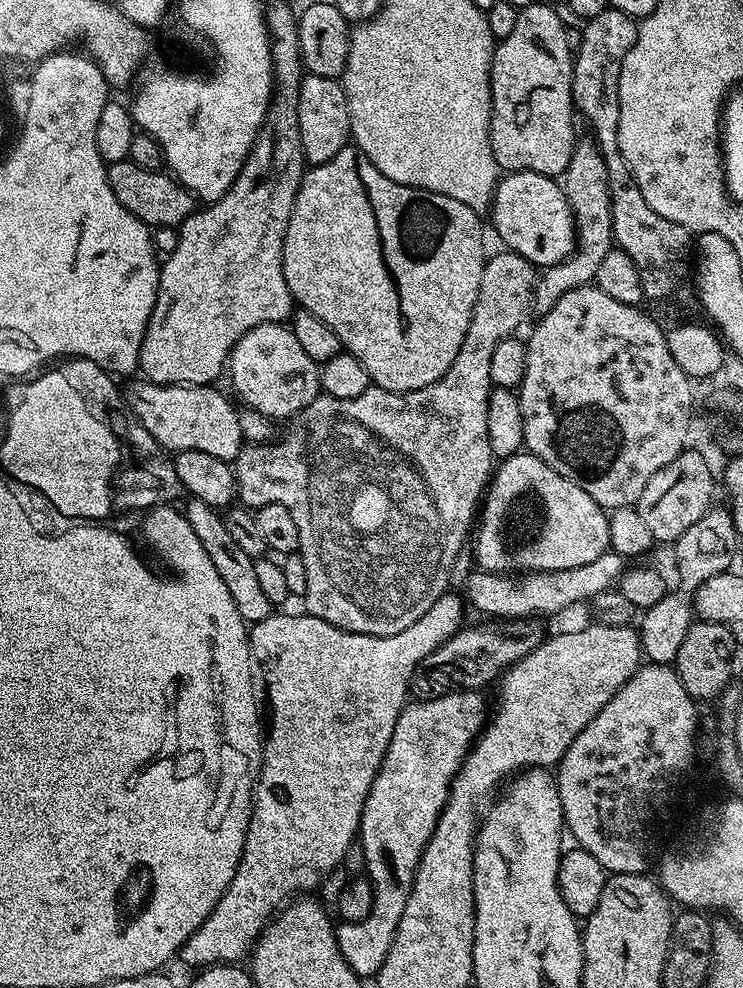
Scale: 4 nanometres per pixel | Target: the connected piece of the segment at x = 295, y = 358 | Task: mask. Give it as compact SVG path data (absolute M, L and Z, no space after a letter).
M263 324L247 332L230 353L232 384L243 403L255 412L273 418L291 418L321 395L321 369L302 350L291 327L284 324Z

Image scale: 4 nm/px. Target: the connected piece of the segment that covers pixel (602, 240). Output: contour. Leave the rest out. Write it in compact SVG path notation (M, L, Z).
M577 139L576 148L572 151L572 157L562 177L562 187L572 211L572 217L576 220L576 251L571 256L566 257L560 264L550 266L539 273L530 304L533 309L537 308L537 313L540 314L549 312L554 306L554 302L562 294L566 294L575 288L591 285L596 279L598 266L601 264L602 258L606 258L606 254L610 254L610 250L614 247L612 239L612 184L608 181L608 162L605 153L601 152L595 139Z

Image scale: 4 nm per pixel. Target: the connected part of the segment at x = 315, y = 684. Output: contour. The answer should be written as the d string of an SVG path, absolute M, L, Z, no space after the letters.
M449 590L443 596L414 622L414 626L406 626L393 636L367 636L366 634L354 634L342 630L338 626L330 626L330 622L322 622L322 618L314 618L307 614L300 616L279 616L273 614L267 616L265 620L259 620L257 624L251 625L250 643L252 646L252 659L258 665L258 672L264 675L264 692L268 695L268 708L266 704L266 735L264 736L264 750L260 757L260 774L256 778L256 787L254 789L254 799L252 802L252 817L248 823L248 833L246 842L242 850L242 858L238 862L238 870L234 870L234 878L230 878L230 886L226 894L218 897L214 910L208 916L207 920L198 926L198 930L187 940L180 948L179 959L184 959L192 967L192 970L203 970L211 968L214 964L236 964L240 959L247 957L251 953L255 943L260 938L261 932L268 926L268 921L276 915L277 911L285 907L286 902L291 901L297 894L308 894L311 888L316 888L324 879L328 872L332 872L344 860L344 855L348 852L348 847L353 847L360 831L360 819L364 803L368 797L368 791L372 785L372 780L378 774L382 766L382 758L390 746L390 738L394 734L394 726L398 722L400 712L403 710L406 701L410 696L410 681L418 662L438 646L442 646L456 635L462 627L460 621L460 604L462 600L454 594L455 591Z

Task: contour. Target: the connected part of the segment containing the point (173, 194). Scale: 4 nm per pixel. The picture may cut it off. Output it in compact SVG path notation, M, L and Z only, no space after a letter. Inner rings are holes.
M129 159L108 164L107 170L110 190L114 190L114 198L122 202L127 212L134 214L141 222L153 229L179 226L183 224L186 217L192 215L194 211L192 193L167 171L143 168Z

